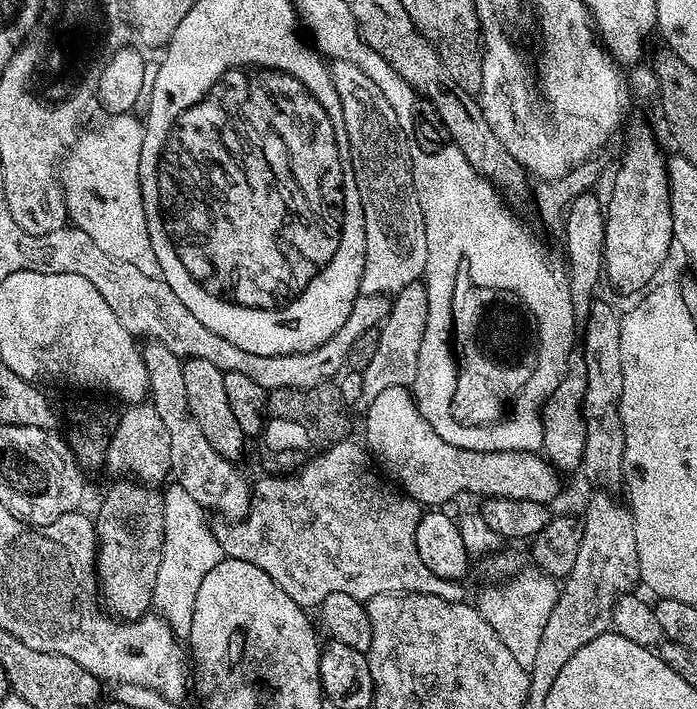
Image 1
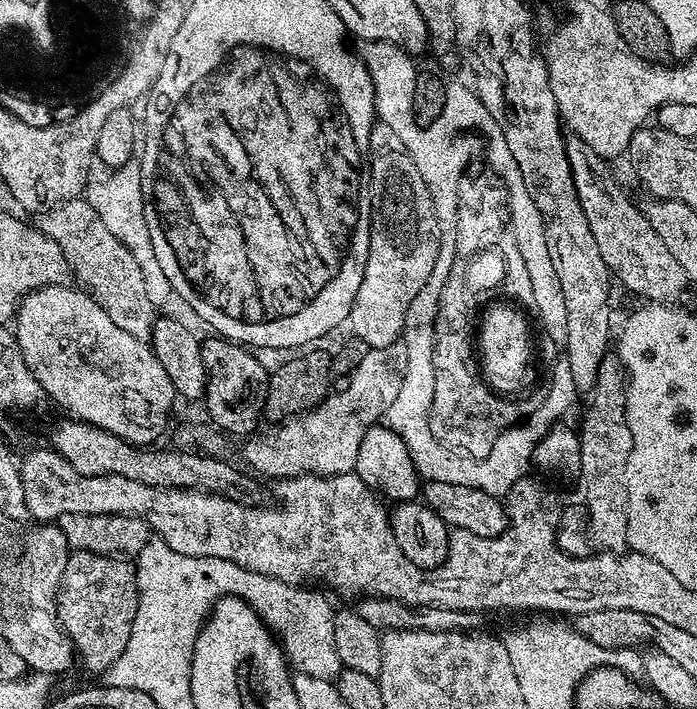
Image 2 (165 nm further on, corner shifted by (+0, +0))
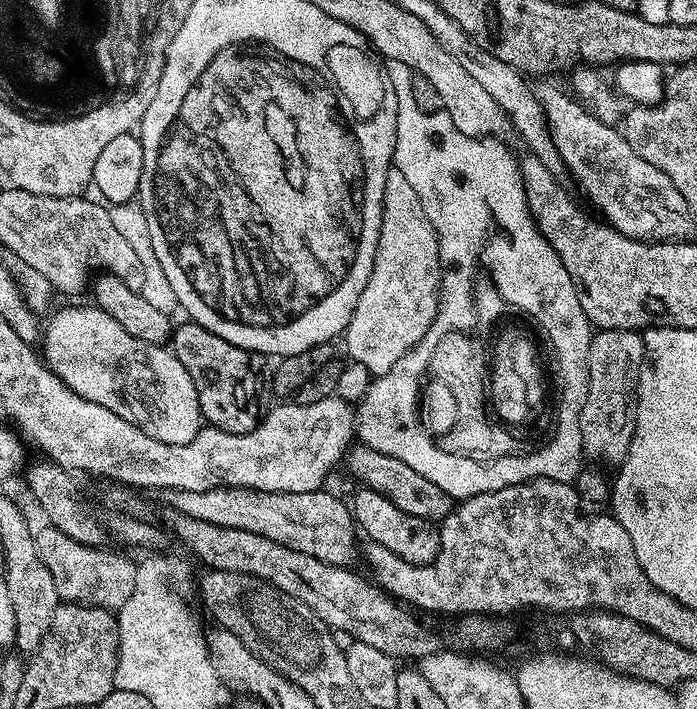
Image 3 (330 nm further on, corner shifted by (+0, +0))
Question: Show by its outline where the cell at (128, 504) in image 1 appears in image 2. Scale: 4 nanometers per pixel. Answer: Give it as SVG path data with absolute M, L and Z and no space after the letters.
M73 551L66 562L66 570L62 570L60 585L56 591L56 616L60 619L60 625L72 640L72 647L78 653L78 660L85 664L90 671L103 674L110 665L126 650L126 642L130 642L130 626L134 626L134 614L138 610L138 590L136 589L136 570L127 559L118 556L95 556L92 552Z

